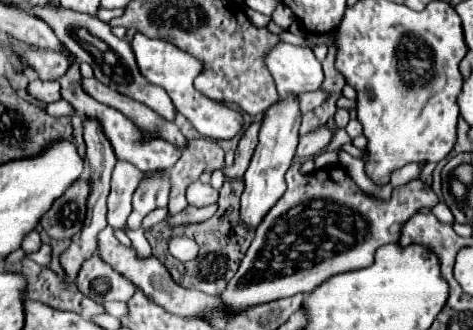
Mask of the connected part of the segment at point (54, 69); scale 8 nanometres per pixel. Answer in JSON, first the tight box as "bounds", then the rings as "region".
{"bounds":[21,50,73,80],"region":[[[27,50],[21,54],[21,58],[37,72],[41,80],[61,78],[65,70],[73,64],[73,60],[67,54],[53,52],[53,50]]]}

